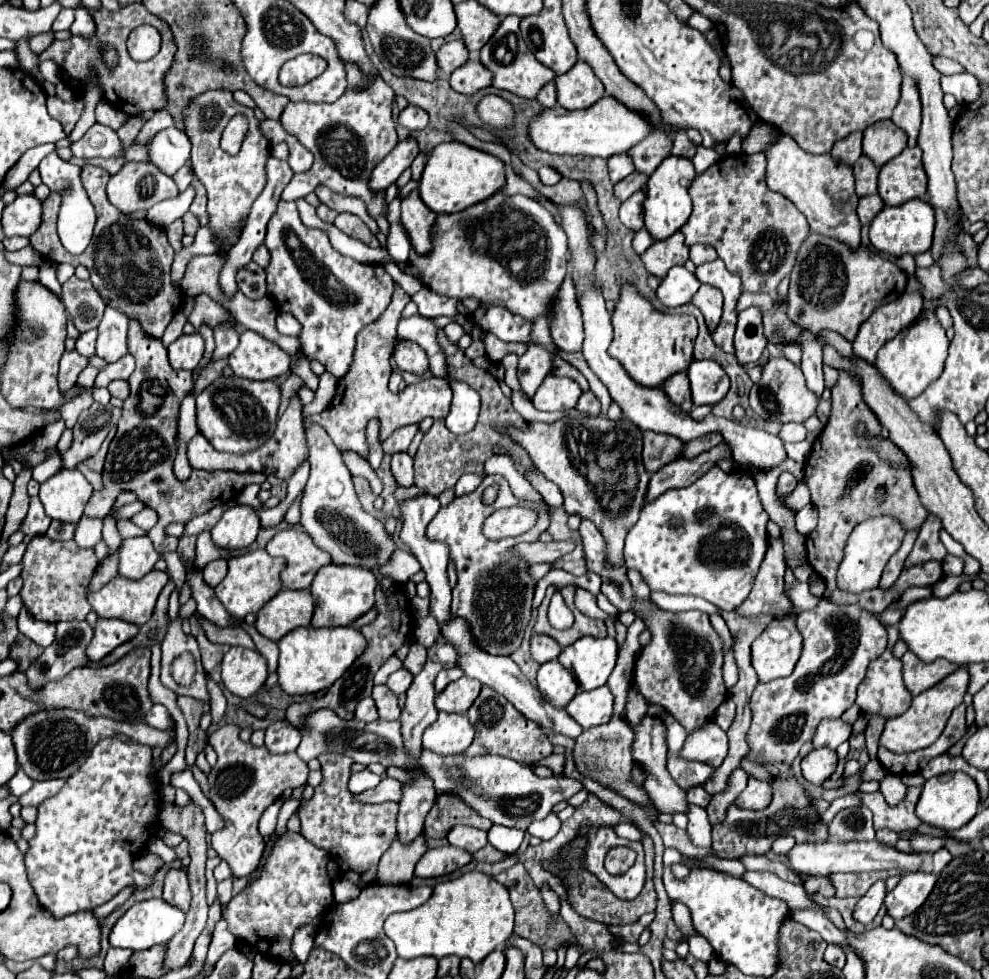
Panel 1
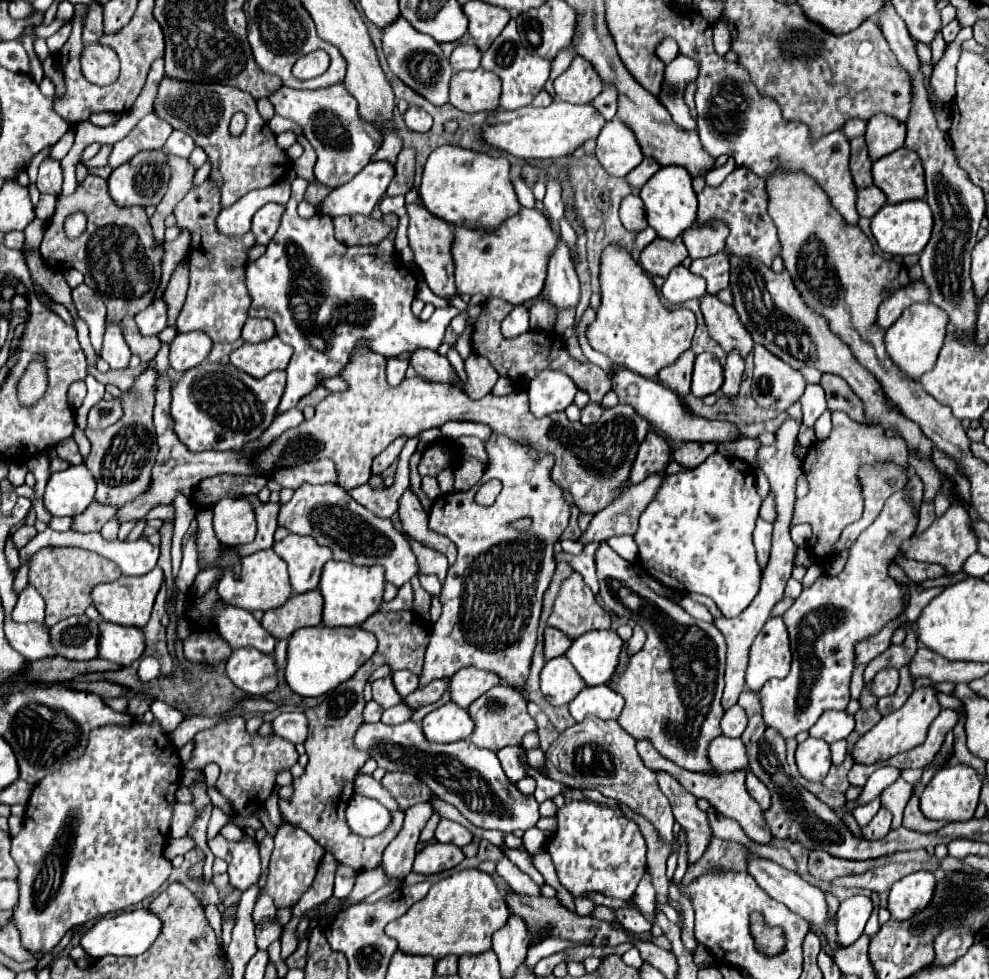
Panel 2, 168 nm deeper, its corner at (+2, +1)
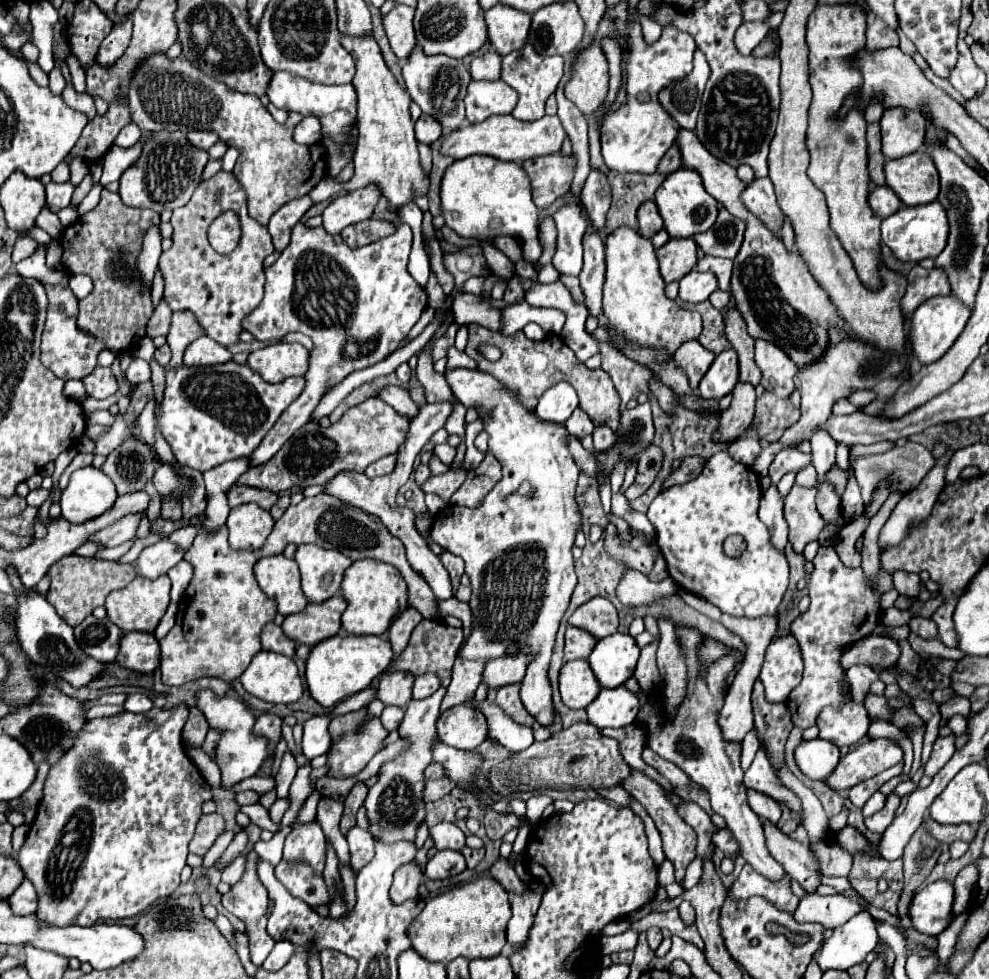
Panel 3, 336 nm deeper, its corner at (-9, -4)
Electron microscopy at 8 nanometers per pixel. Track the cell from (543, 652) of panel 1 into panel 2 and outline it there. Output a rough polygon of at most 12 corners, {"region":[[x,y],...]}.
{"region":[[553,627],[545,629],[545,659],[565,655],[571,641]]}

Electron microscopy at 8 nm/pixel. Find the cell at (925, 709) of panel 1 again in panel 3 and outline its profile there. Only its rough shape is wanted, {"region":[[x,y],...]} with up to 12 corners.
{"region":[[886,738],[840,758],[826,784],[848,790],[902,760]]}

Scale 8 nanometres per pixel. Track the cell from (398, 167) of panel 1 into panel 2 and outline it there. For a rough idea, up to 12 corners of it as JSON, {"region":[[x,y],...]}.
{"region":[[371,161],[333,189],[317,211],[371,215],[395,169]]}

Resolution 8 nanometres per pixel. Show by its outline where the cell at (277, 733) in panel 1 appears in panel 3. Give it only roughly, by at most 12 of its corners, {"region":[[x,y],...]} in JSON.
{"region":[[330,720],[304,722],[302,752],[308,760],[330,750]]}

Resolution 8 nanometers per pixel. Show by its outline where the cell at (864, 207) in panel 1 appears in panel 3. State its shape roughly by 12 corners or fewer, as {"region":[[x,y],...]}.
{"region":[[876,186],[868,196],[874,214],[888,218],[902,206],[888,186]]}

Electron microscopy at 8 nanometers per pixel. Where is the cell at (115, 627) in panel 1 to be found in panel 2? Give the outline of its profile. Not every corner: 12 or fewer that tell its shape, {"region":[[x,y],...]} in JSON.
{"region":[[99,623],[99,657],[131,665],[145,649],[139,627]]}

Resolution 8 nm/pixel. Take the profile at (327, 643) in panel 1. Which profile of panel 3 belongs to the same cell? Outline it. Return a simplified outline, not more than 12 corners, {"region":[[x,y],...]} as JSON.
{"region":[[332,636],[306,660],[312,698],[332,708],[392,662],[386,636]]}

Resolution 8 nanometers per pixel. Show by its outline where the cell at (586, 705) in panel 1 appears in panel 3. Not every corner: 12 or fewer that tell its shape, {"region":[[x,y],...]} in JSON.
{"region":[[626,686],[600,690],[586,708],[598,728],[636,720],[640,700]]}

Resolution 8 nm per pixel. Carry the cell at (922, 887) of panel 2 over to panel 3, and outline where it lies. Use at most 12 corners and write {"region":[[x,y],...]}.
{"region":[[938,880],[916,892],[910,918],[938,936],[952,922],[954,888]]}

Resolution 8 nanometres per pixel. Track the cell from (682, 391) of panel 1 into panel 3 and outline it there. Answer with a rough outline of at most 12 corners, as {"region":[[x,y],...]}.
{"region":[[698,340],[674,352],[676,366],[686,370],[696,390],[714,354]]}

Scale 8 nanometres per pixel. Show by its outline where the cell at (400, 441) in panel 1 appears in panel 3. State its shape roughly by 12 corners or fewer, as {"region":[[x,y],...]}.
{"region":[[396,454],[370,464],[364,474],[370,478],[386,476],[394,470]]}

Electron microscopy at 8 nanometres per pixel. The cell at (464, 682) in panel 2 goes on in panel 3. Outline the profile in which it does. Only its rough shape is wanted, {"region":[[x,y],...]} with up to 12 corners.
{"region":[[506,654],[486,664],[488,688],[522,682],[532,654]]}

